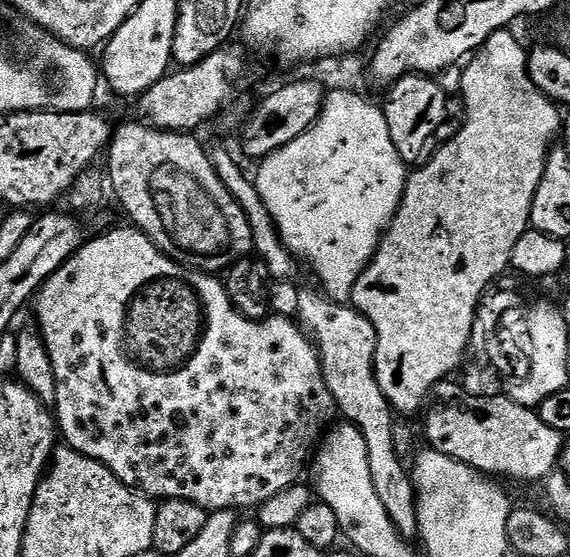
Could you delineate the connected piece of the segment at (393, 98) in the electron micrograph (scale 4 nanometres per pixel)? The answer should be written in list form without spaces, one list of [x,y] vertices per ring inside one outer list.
[[[419,73],[403,75],[397,83],[387,88],[388,100],[382,103],[386,125],[390,125],[390,141],[394,141],[394,149],[398,149],[402,161],[409,165],[423,164],[433,154],[438,143],[436,134],[439,133],[440,126],[448,119],[448,95],[435,83],[436,81],[435,78]]]

